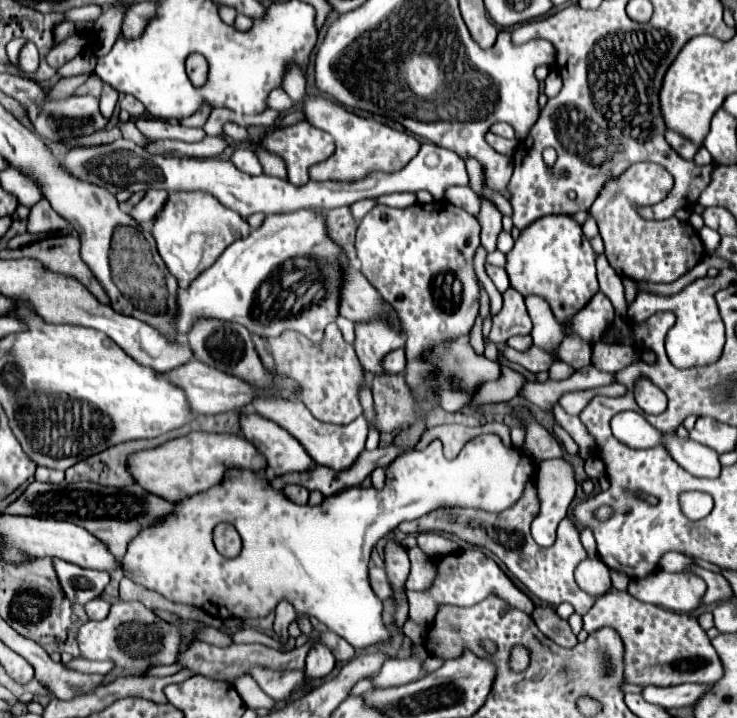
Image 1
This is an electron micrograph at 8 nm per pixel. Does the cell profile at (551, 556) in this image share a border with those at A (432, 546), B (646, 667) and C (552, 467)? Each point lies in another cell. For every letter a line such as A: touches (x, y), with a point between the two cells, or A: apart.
A: touches (431, 531)
B: touches (590, 607)
C: touches (534, 517)

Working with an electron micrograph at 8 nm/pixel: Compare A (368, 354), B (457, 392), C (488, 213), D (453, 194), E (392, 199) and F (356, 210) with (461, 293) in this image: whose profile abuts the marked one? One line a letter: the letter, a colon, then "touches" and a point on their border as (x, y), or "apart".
A: touches (404, 337)
B: touches (436, 366)
C: touches (479, 227)
D: touches (459, 207)
E: touches (395, 206)
F: touches (367, 212)

